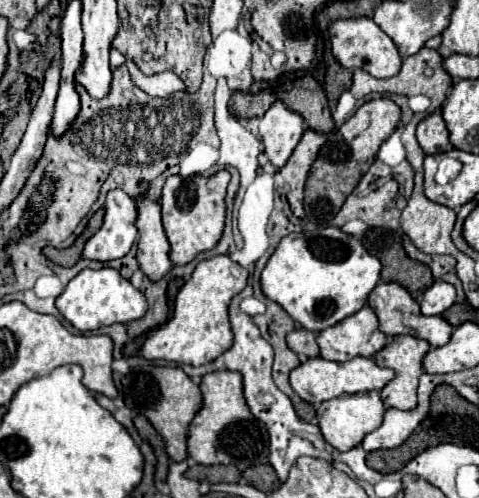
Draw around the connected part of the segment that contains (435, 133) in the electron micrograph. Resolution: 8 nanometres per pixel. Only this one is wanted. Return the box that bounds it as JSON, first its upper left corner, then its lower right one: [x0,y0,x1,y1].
[417,114,453,154]

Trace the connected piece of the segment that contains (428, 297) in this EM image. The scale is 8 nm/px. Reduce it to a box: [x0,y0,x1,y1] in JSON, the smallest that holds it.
[419,280,455,316]

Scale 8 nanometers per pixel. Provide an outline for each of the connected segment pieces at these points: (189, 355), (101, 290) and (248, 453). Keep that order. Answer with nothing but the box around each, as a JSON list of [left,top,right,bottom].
[[141,256,249,366],[55,268,147,330],[187,370,267,470]]

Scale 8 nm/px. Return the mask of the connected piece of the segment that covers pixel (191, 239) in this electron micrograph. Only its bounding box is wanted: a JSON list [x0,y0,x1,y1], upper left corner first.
[161,170,231,264]

